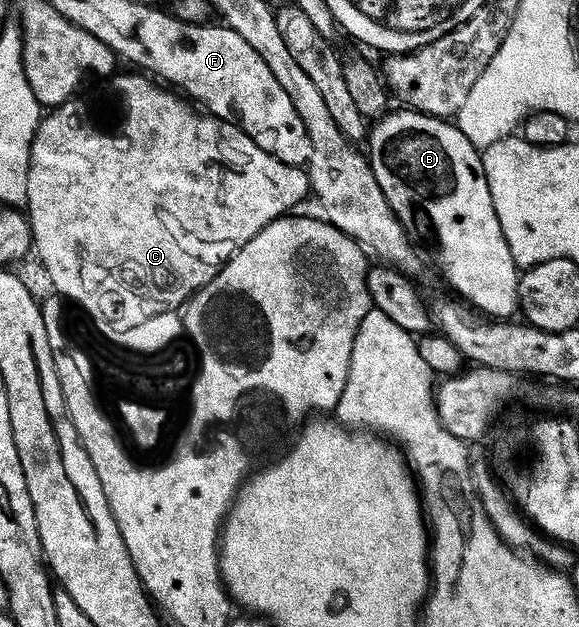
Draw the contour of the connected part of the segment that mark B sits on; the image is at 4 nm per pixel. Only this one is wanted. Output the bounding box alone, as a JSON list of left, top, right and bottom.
[369,110,521,318]

